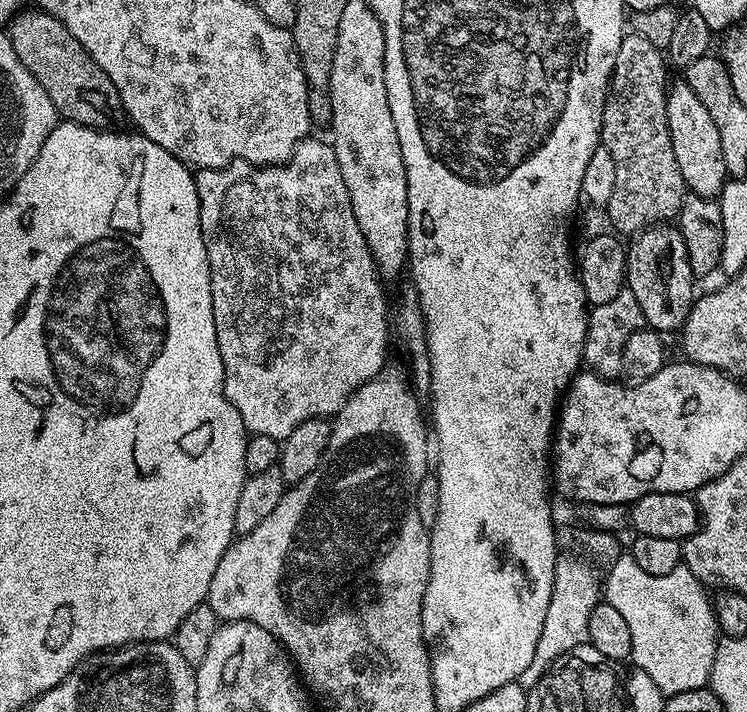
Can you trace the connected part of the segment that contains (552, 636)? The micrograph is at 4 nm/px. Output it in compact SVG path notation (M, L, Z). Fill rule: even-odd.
M564 558L556 561L554 590L550 594L550 607L546 609L546 622L542 622L542 638L538 638L538 650L534 650L534 659L530 666L526 666L526 670L522 670L518 681L525 690L533 688L542 674L546 674L549 666L562 654L566 654L566 650L585 643L588 639L586 626L590 622L590 610L601 603L602 584L599 579L596 581L596 576L592 573L593 565L585 563Z

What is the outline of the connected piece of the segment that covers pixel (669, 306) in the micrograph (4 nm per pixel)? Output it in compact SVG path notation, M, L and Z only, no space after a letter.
M668 222L653 224L631 241L626 288L634 294L634 298L638 298L644 323L649 329L655 329L660 334L683 329L684 320L694 303L692 283L694 277L686 258L686 242L682 242L679 227Z

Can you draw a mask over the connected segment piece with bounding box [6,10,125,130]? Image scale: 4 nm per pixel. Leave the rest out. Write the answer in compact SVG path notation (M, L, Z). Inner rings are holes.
M25 10L6 25L6 31L14 54L18 54L18 62L22 62L22 66L26 66L26 70L38 78L38 86L50 94L57 117L70 124L101 130L115 129L119 125L116 123L125 119L122 98L118 90L114 90L114 82L106 78L82 42L78 42L78 38L74 38L74 34L70 34L70 30L66 30L58 18L48 12Z

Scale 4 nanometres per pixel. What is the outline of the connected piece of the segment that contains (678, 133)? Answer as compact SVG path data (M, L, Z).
M669 83L666 118L670 130L670 146L674 146L674 158L678 158L678 170L682 170L685 189L693 196L716 200L730 179L726 162L722 159L722 142L706 106L699 101L698 94L694 94L688 84Z

